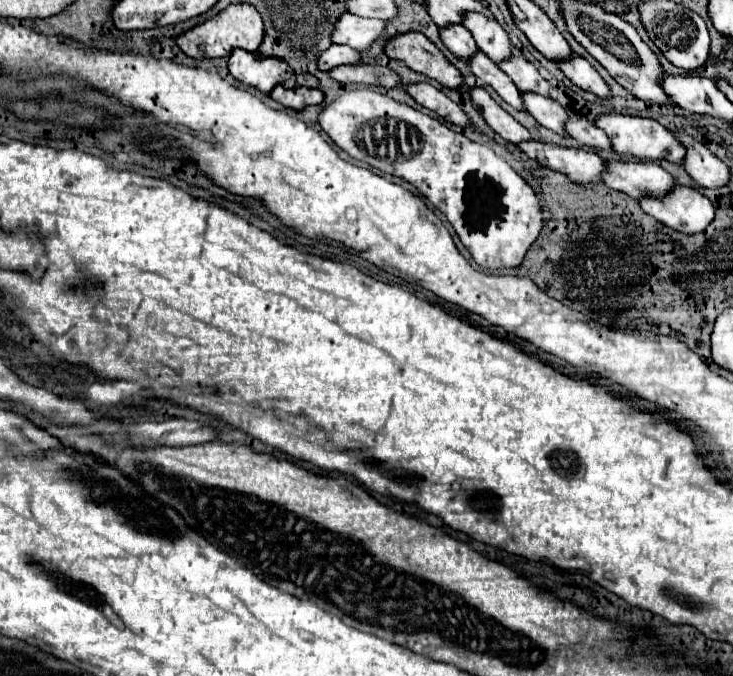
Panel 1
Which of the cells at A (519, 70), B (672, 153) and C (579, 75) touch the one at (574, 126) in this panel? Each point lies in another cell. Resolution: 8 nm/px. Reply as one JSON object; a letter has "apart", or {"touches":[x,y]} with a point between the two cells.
{"A":"apart","B":{"touches":[604,132]},"C":"apart"}

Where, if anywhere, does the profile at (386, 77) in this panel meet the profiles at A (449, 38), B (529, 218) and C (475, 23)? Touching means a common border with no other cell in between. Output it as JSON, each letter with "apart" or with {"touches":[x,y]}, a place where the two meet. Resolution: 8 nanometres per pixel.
{"A":"apart","B":{"touches":[364,86]},"C":"apart"}

